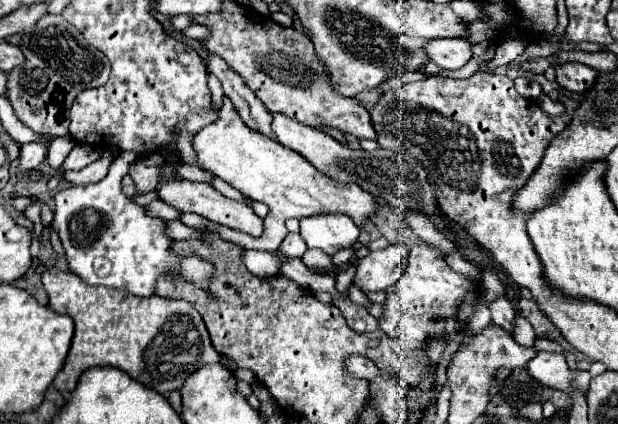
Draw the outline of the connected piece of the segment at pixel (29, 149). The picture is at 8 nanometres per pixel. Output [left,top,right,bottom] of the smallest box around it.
[17,136,53,176]

